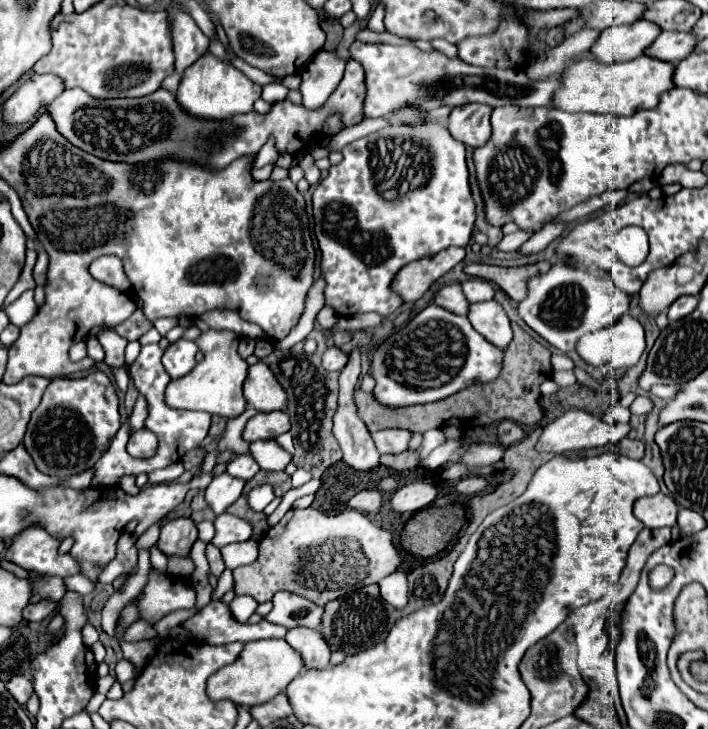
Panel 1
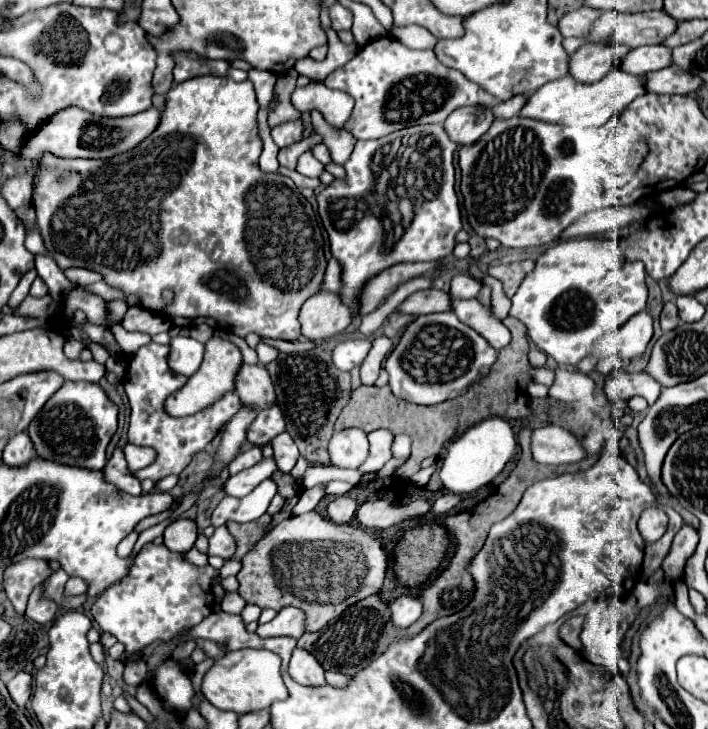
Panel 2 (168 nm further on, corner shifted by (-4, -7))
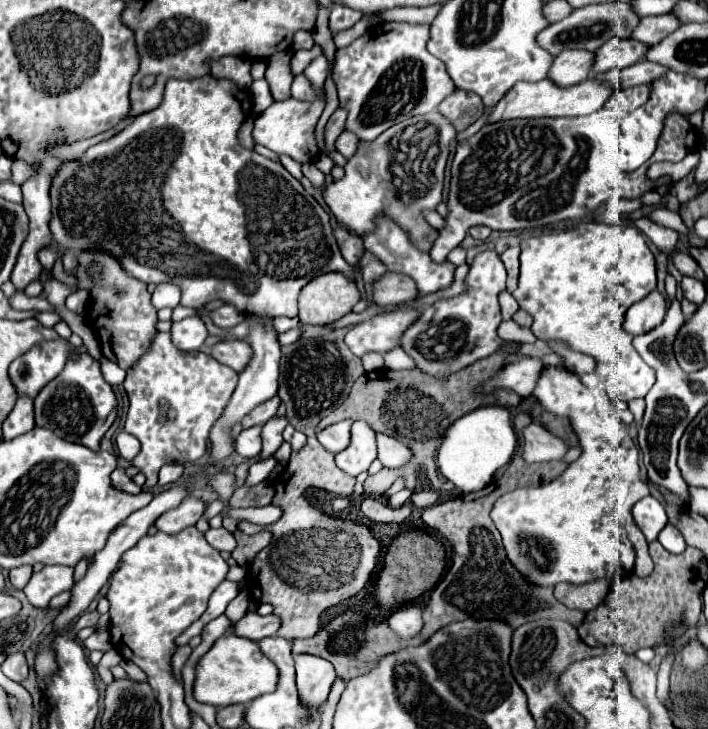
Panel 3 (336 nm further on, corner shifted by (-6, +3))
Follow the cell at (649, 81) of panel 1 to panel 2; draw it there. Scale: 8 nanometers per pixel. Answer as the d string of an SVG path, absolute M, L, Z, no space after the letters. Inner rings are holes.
M614 68L606 78L594 84L582 84L574 80L572 76L564 76L558 80L552 80L544 86L540 86L526 106L522 108L522 116L544 120L544 122L554 122L554 124L564 124L564 126L574 126L574 124L584 124L584 126L602 126L606 124L612 116L622 114L630 102L642 94L646 94L646 82L644 76L632 76L620 68Z

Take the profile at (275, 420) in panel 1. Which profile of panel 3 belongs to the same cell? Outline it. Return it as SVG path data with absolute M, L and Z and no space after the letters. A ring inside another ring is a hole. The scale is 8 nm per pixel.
M274 396L270 398L268 402L256 406L250 414L246 414L246 418L242 418L242 428L250 428L250 426L256 426L256 424L266 424L278 410L278 404L280 404L280 398Z

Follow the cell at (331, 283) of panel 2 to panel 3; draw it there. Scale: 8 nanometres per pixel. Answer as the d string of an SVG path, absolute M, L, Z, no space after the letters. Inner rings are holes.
M340 224L336 226L334 234L336 234L336 240L338 240L338 246L340 246L340 252L342 252L342 256L346 258L346 262L348 262L348 264L358 264L358 258L362 256L362 250L364 250L362 240L350 236L350 234L346 232L346 228L342 228Z

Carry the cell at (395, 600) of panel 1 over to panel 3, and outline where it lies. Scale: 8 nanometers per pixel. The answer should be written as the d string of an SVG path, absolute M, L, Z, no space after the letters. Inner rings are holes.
M406 606L406 608L394 610L392 616L386 620L386 624L392 628L394 634L398 634L404 640L416 638L420 634L420 630L424 628L422 612L416 606Z

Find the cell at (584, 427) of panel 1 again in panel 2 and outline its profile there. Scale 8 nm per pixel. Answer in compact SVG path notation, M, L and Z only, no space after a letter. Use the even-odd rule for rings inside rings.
M544 426L532 432L532 456L540 464L570 464L586 458L580 440L562 426Z

